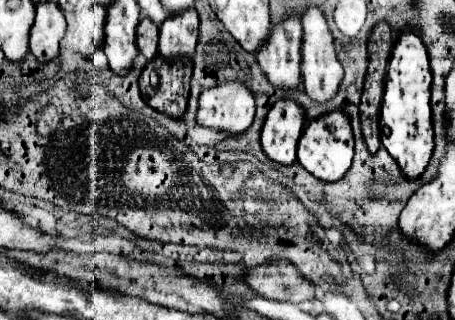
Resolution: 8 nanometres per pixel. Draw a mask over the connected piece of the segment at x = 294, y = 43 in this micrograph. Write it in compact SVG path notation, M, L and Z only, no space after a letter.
M291 16L273 26L267 44L259 48L257 62L273 86L297 88L301 82L301 20Z

